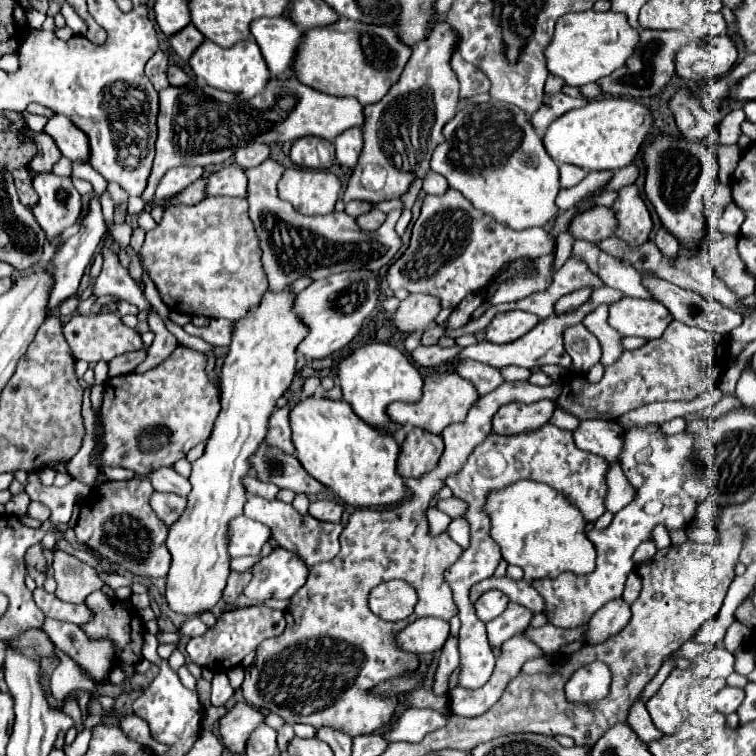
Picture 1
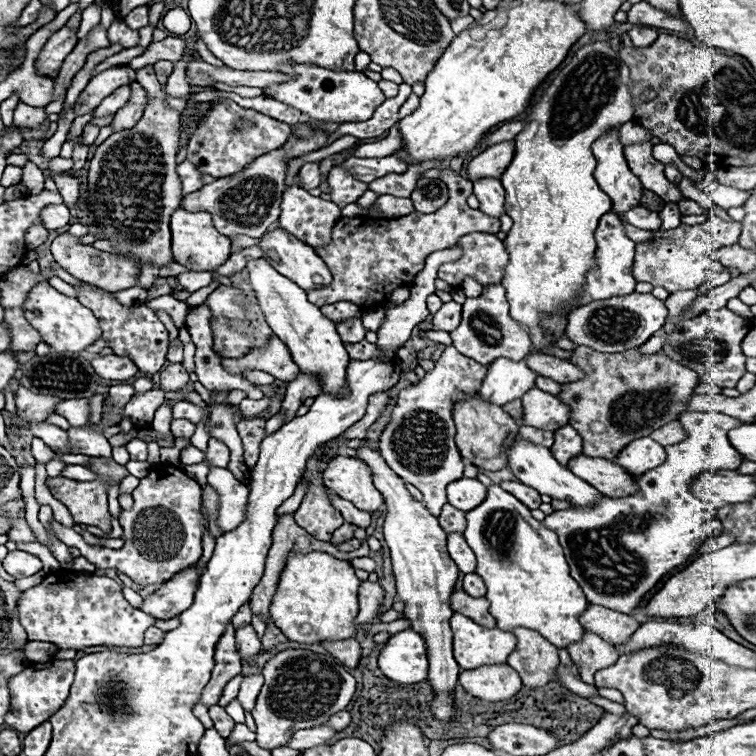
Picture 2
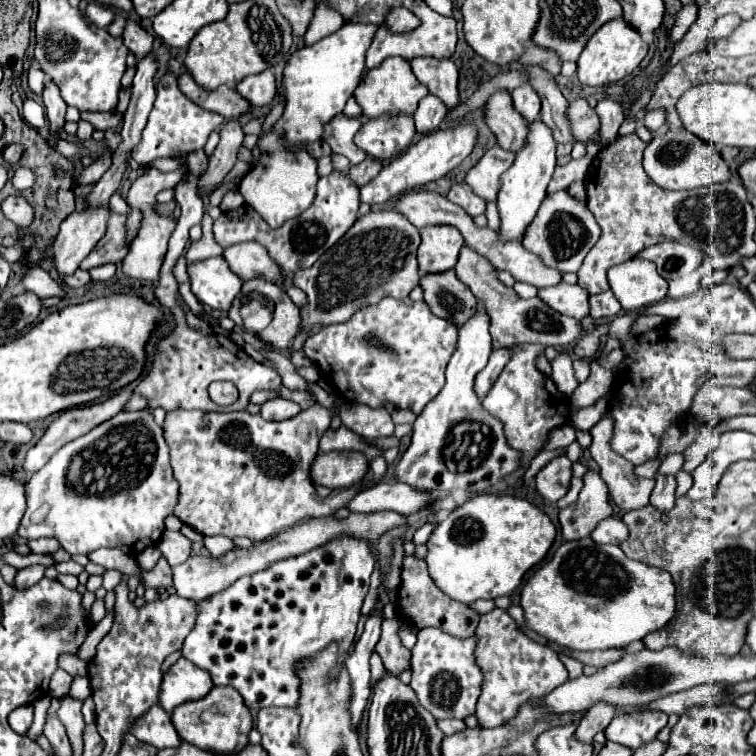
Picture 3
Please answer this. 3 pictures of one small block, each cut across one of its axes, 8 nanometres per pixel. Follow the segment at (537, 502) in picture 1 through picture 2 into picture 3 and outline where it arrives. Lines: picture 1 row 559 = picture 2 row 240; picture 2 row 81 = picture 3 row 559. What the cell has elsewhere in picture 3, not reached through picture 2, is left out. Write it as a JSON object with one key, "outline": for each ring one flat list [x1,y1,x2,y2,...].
{"outline":[[592,538,564,542,554,558,544,564,522,590,524,618,530,630,548,640,574,650,610,650,626,648,634,640,644,640,650,632,666,628,676,614,676,588,670,574,662,568,628,560,620,546,602,546]]}

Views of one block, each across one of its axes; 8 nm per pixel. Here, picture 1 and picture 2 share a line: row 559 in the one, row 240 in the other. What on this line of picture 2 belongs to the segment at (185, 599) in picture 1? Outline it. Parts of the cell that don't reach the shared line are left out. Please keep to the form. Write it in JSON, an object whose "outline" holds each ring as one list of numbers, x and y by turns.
{"outline":[[178,208,170,218,172,254,174,260,192,272,214,272,230,256,230,238,222,236,214,226,208,212,186,212]]}

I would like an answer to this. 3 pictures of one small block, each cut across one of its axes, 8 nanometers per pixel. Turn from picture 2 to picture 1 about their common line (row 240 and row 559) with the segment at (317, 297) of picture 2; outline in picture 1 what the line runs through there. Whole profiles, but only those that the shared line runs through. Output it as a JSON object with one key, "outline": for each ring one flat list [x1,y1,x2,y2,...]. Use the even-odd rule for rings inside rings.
{"outline":[[504,382,502,388,486,394,486,396,480,396,478,404,470,410,470,416,466,416,466,420,462,424,444,428,442,438,444,438,446,448,444,448,438,468,434,468,432,472,422,476,422,480,408,478,404,484,406,500,402,500,394,508,358,508,358,510,354,510,350,516,350,522,346,524,346,528,340,534,340,544,342,544,340,554,328,562,314,564,310,568,308,582,290,598,290,606,284,612,286,622,288,622,284,634,278,638,272,638,272,640,264,640,258,646,254,666,250,668,250,674,246,674,246,680,242,684,246,702,278,714,288,724,302,722,302,724,310,724,314,728,318,724,330,724,338,730,344,730,352,738,360,736,360,734,368,734,372,730,382,730,386,724,390,724,390,720,394,718,394,710,398,706,396,694,386,700,386,698,368,696,368,690,388,678,404,676,408,670,418,668,416,656,410,656,410,654,402,652,400,648,396,648,396,644,394,644,396,632,400,632,406,624,410,624,418,618,424,618,424,616,450,620,452,616,458,614,458,608,454,608,454,600,450,596,450,586,446,584,442,572,450,564,454,564,454,560,458,560,458,556,462,554,462,548,458,548,446,534,440,534,440,536,428,534,428,520,426,520,428,496,438,496,438,492,444,488,446,478,452,476,454,472,462,470,470,452,478,444,482,444,486,440,486,436,492,432,492,416,498,412,498,408,502,404,508,404,508,402,530,404,530,402,538,402,542,398,554,400,554,396,558,396,558,384,534,386,530,382],[388,580,404,580,416,590,418,602,416,602,414,614,410,614,406,620,386,622,386,620,380,620,378,616,374,616,368,608,370,590]]}

